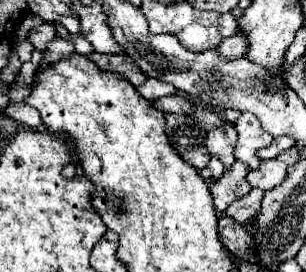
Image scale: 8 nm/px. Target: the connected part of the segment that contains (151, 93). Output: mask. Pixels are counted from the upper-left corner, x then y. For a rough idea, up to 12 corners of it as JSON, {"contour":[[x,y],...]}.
{"contour":[[148,78],[136,88],[144,98],[158,100],[176,94],[168,82]]}

